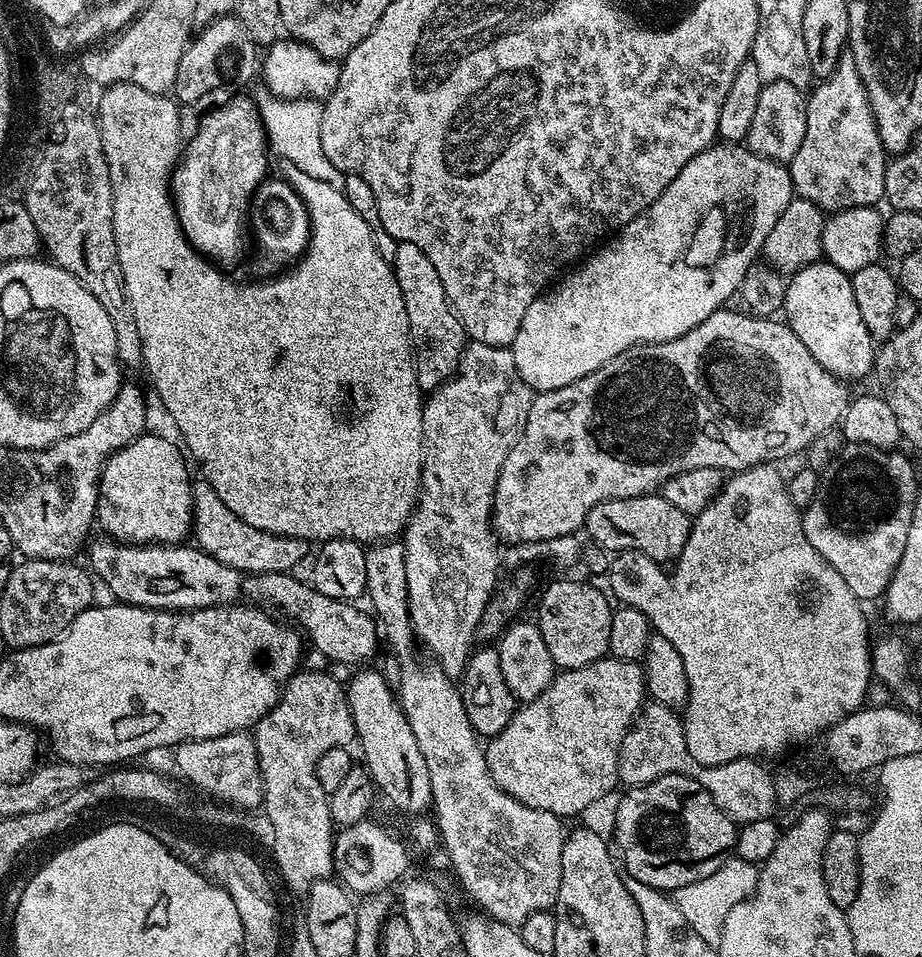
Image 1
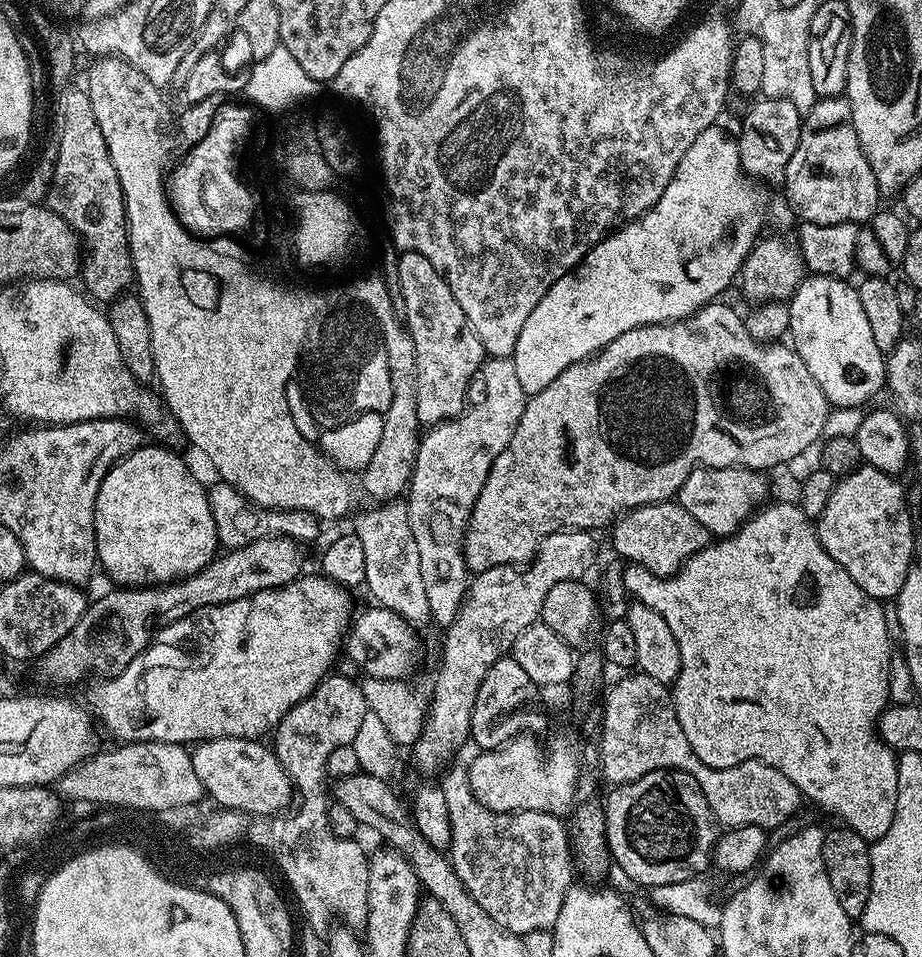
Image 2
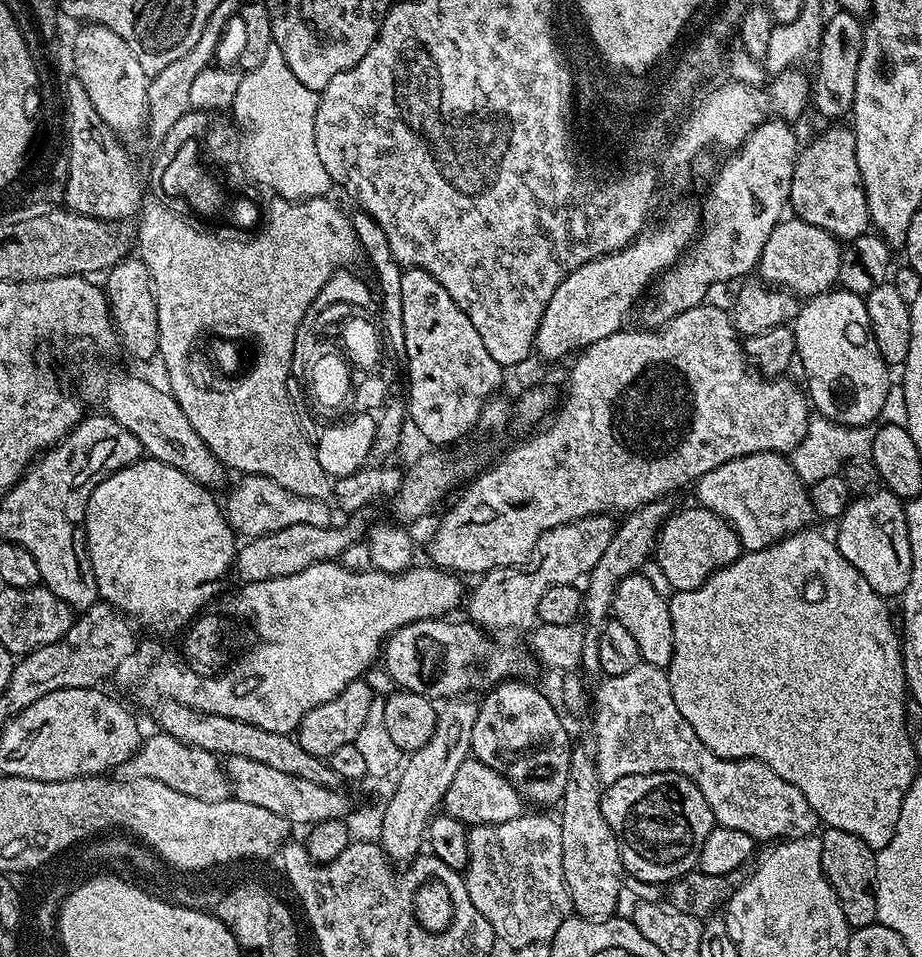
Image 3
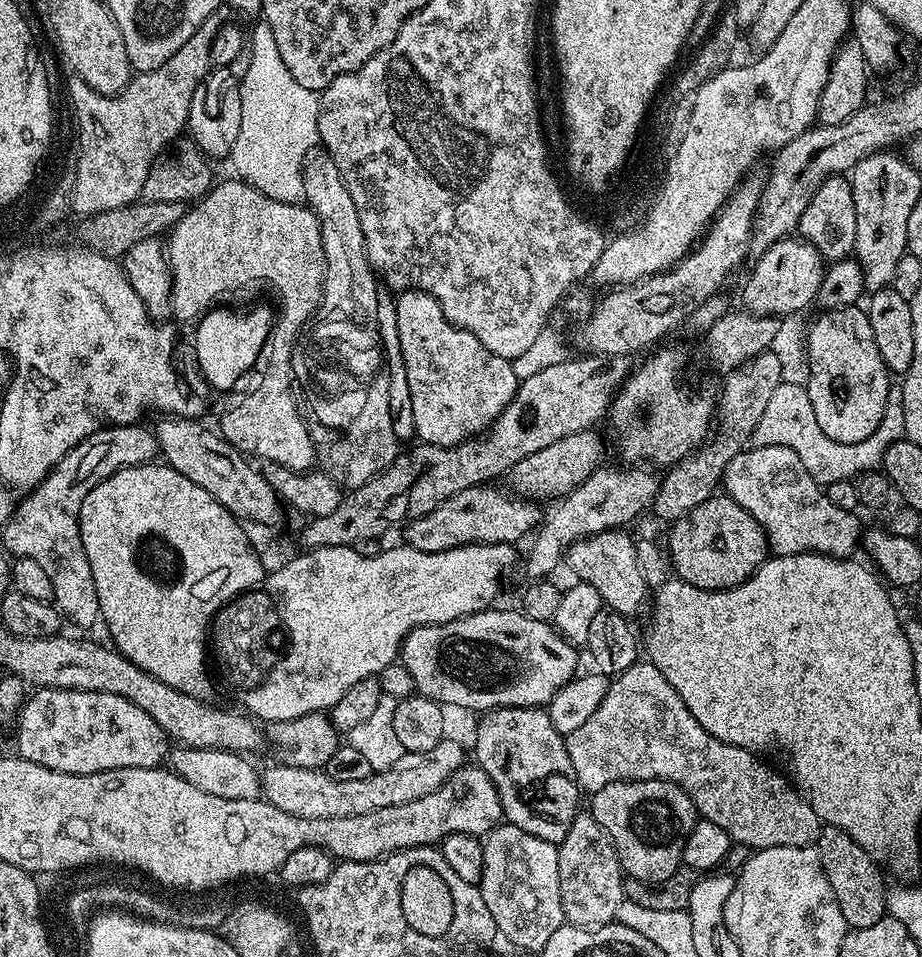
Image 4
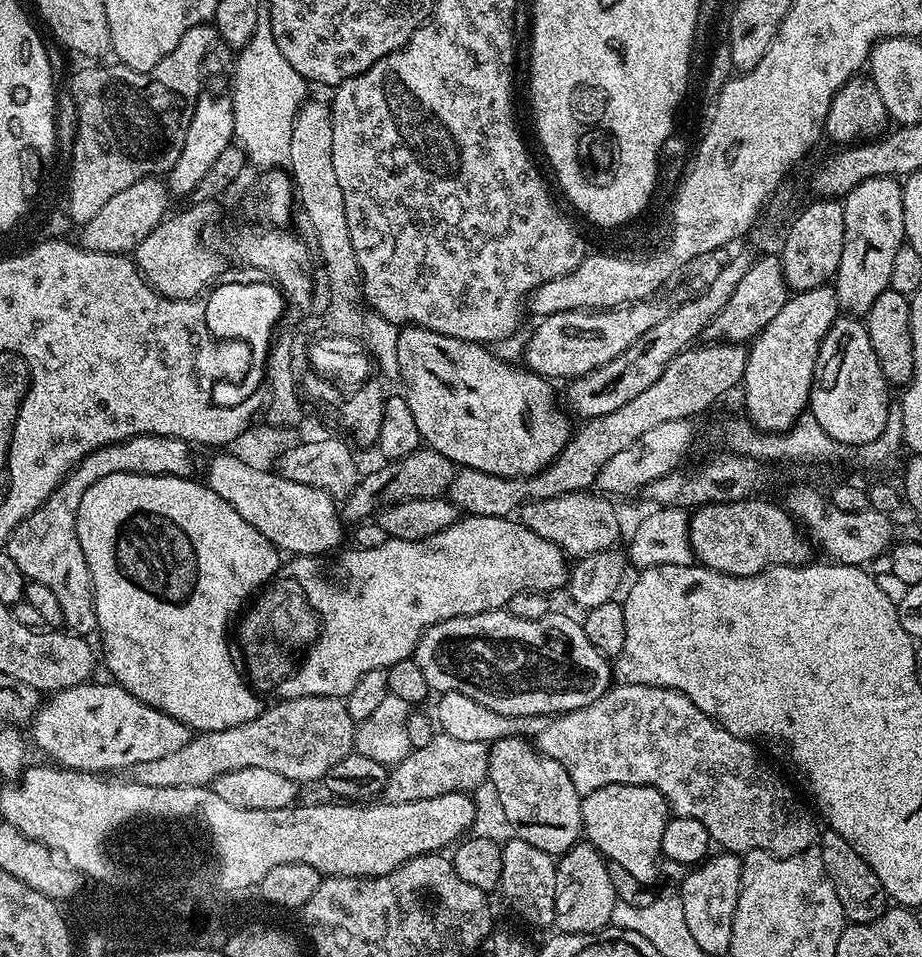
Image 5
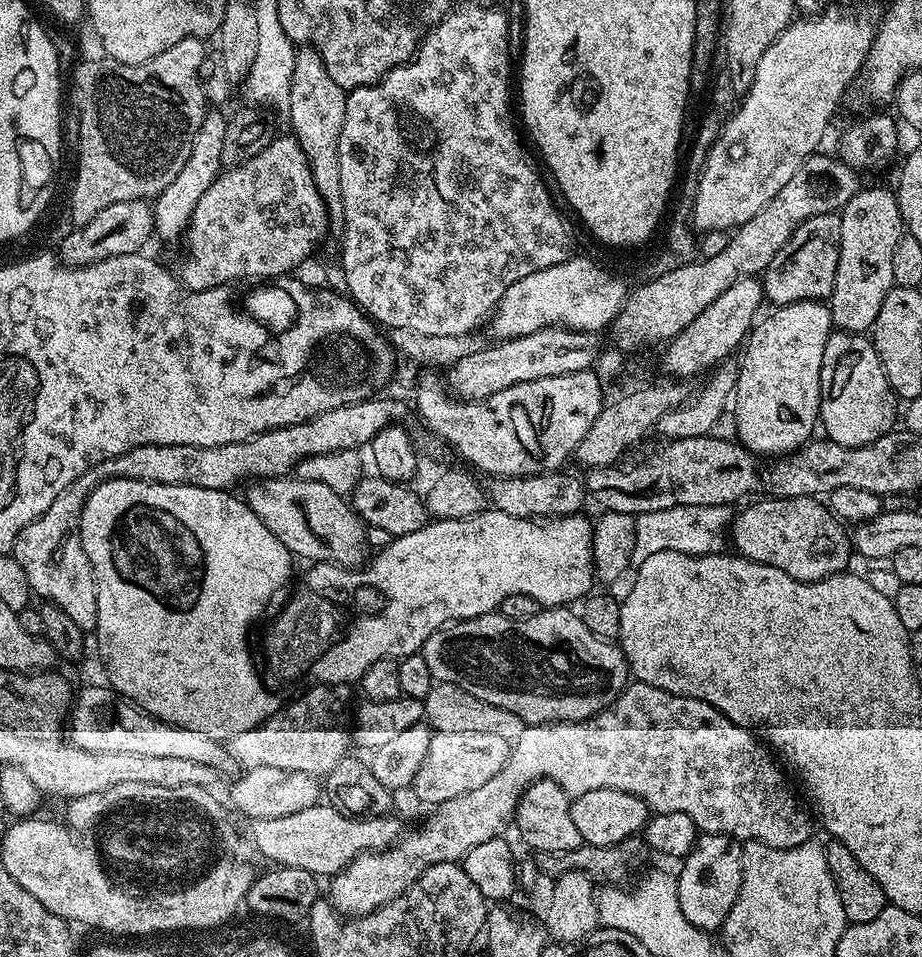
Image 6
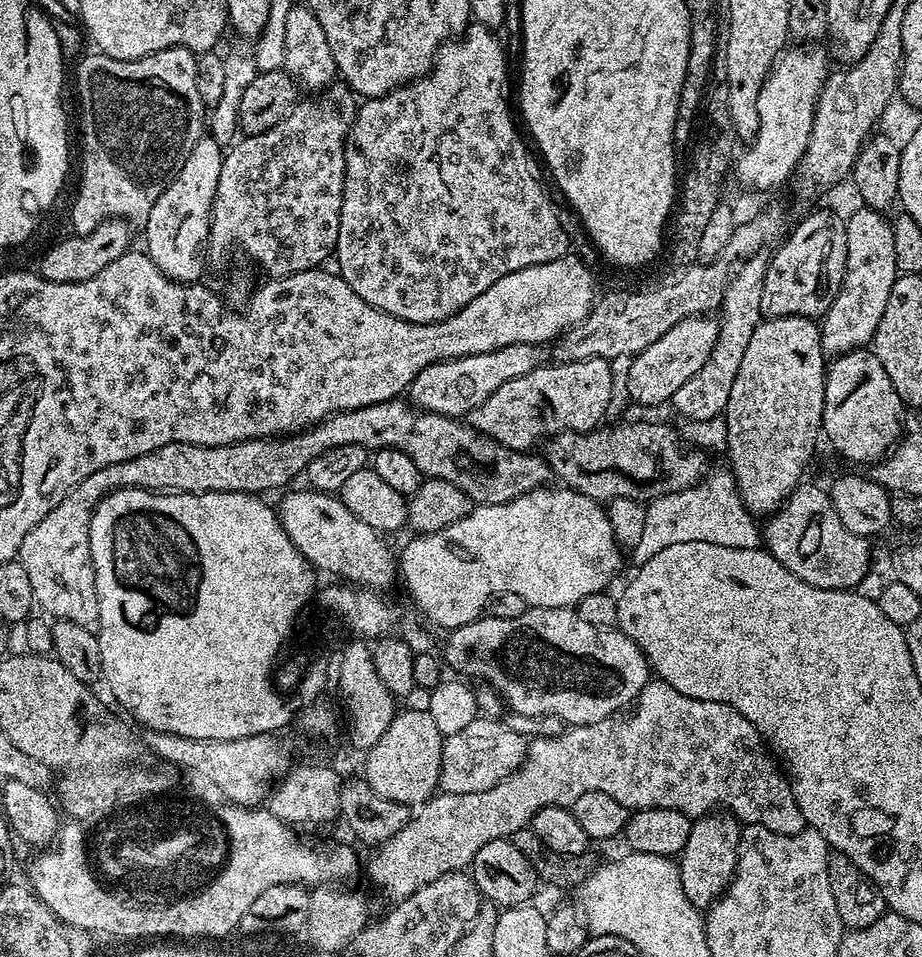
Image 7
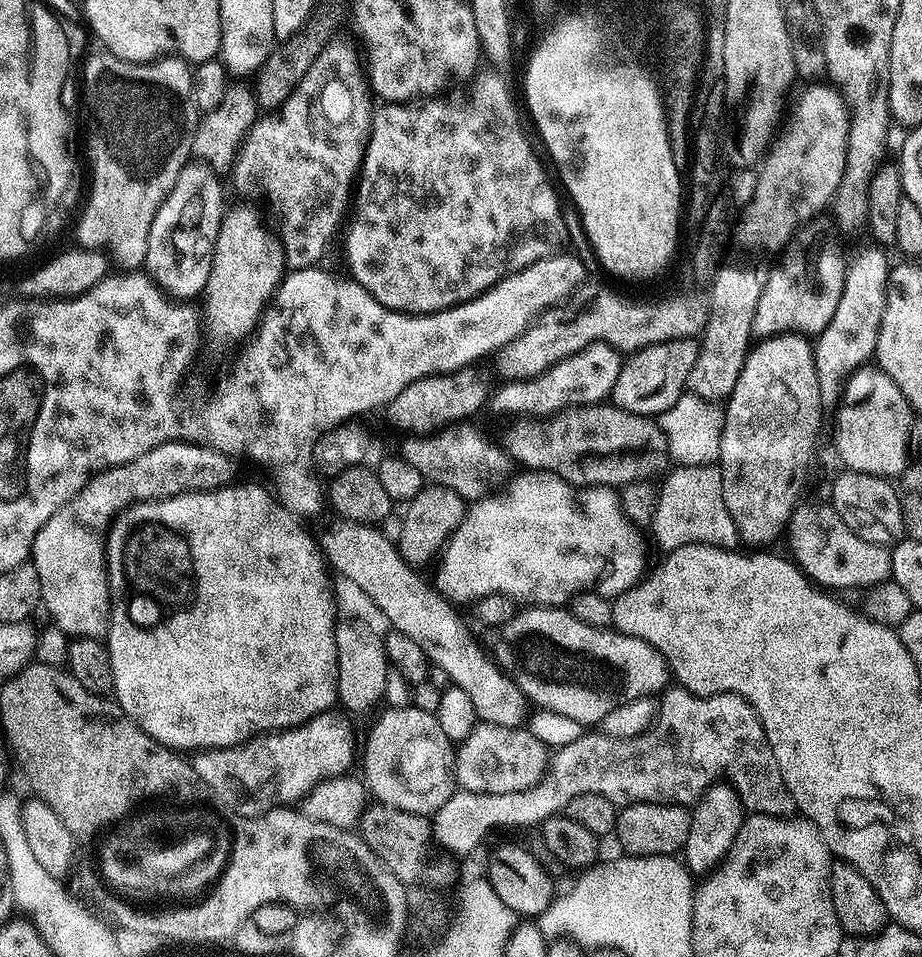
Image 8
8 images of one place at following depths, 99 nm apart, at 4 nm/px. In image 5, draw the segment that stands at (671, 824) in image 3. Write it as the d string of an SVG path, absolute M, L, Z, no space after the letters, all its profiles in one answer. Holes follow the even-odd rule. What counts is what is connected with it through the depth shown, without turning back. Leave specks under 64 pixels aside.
M607 784L580 802L583 835L604 855L605 860L622 866L641 886L651 885L656 876L656 859L661 859L662 830L666 830L670 809L666 798L650 786Z

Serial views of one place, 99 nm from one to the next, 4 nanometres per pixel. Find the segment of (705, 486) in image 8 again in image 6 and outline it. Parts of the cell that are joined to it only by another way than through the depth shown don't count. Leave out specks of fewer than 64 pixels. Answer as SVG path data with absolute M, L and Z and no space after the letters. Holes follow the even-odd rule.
M683 504L670 507L670 509L637 515L634 550L631 552L629 565L637 568L651 555L661 553L662 550L678 550L680 553L692 555L709 555L713 551L712 544L723 528L725 531L731 520L732 510L729 505L702 507Z

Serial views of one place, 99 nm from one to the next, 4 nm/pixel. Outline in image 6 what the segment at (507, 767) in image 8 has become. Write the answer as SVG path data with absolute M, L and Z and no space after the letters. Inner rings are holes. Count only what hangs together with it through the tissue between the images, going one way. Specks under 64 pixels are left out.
M485 729L453 733L433 731L426 762L422 762L418 774L412 779L410 792L422 803L435 806L450 798L458 798L458 794L478 790L478 786L490 782L490 778L494 778L494 774L506 766L509 751L509 740L501 734L488 733Z

